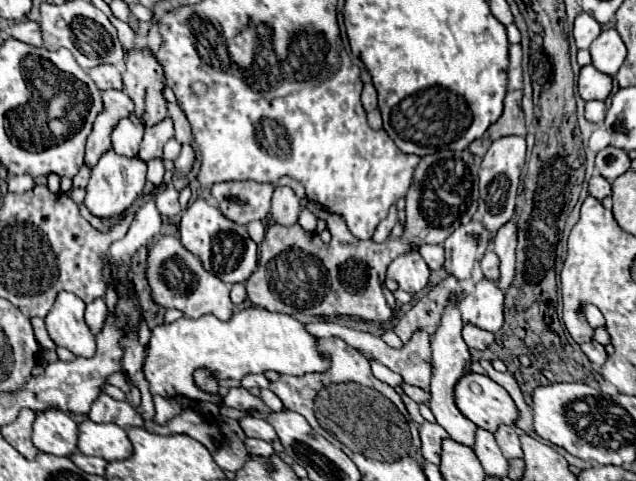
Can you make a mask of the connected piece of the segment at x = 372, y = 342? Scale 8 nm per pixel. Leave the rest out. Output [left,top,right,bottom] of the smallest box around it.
[307,321,431,391]

